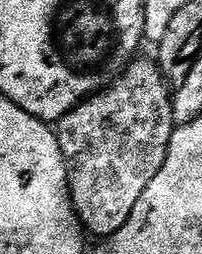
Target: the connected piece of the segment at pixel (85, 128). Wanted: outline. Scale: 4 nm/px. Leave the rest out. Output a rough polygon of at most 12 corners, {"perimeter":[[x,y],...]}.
{"perimeter":[[152,59],[55,124],[86,233],[113,237],[175,127]]}

